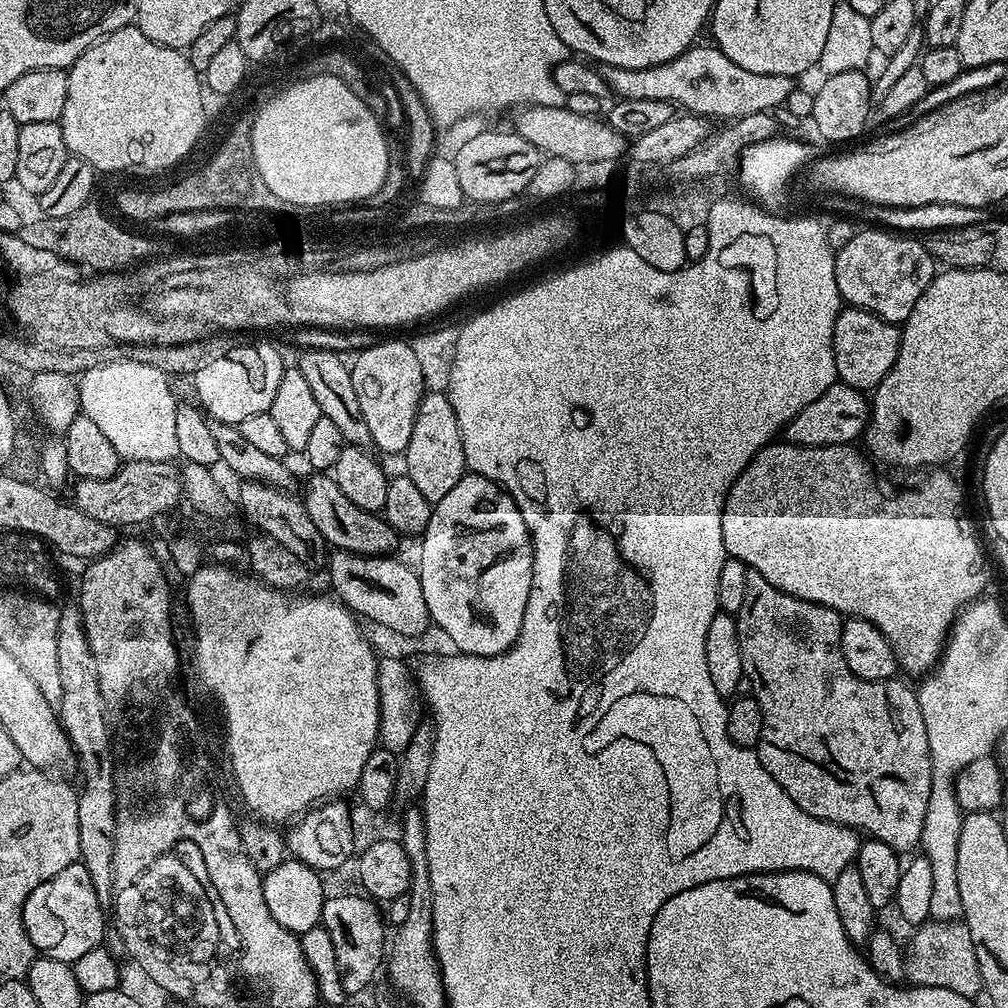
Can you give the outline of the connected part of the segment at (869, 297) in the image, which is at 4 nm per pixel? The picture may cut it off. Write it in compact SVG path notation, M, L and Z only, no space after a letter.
M880 228L857 231L846 246L835 253L836 281L841 301L853 308L873 312L878 318L897 326L903 325L914 310L914 302L922 298L926 286L930 286L938 271L937 261L924 249L919 239L895 236Z

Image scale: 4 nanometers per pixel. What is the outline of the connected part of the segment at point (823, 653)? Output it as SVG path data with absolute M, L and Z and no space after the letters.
M749 571L746 574L746 602L742 602L742 610L736 616L738 626L738 646L742 650L742 666L747 683L752 683L750 688L751 695L755 696L756 701L762 706L762 734L758 751L762 766L810 814L819 820L841 824L844 828L854 828L865 837L886 842L894 851L901 854L914 848L920 848L922 830L926 822L926 810L930 802L932 793L932 759L930 758L930 742L926 742L926 722L922 722L922 710L920 709L920 697L908 684L903 684L900 678L890 680L867 680L858 678L846 666L846 658L842 658L842 626L845 617L840 613L830 610L821 604L815 604L802 598L794 598L766 582L762 574Z

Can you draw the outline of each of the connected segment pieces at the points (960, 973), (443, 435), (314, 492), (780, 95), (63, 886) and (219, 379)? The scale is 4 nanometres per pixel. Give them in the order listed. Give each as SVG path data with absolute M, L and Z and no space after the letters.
M930 920L919 925L906 950L905 977L915 987L944 988L977 997L983 991L984 980L968 928L961 921Z
M429 391L420 400L419 410L415 416L414 430L411 431L407 450L402 454L406 462L405 475L425 496L427 501L441 501L465 475L467 464L462 450L461 434L453 407L445 393Z
M312 474L304 484L302 503L314 526L318 526L325 545L356 556L390 556L397 551L398 533L386 523L383 515L354 506L354 502L338 490L338 482L331 474Z
M703 42L678 54L678 58L653 68L619 68L601 64L598 71L608 84L609 93L616 100L671 100L685 113L705 118L717 116L718 119L724 120L720 122L741 120L744 116L759 112L775 113L775 108L783 109L787 105L794 87L791 76L754 74L750 70L742 70L742 66L738 66L738 62L730 62L730 58L726 58L726 54L722 54L720 48L707 48Z
M77 862L58 870L54 878L42 882L30 894L24 907L24 929L39 955L72 965L82 954L105 943L104 916L106 920L105 905L100 903L86 866Z
M248 342L244 348L234 350L234 354L208 364L191 377L190 384L196 387L199 407L211 419L239 426L253 414L272 411L274 394L278 391L278 382L282 382L285 367L286 361L274 345Z

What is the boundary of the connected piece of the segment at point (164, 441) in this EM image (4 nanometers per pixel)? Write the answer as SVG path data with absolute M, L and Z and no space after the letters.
M112 358L79 377L80 410L110 438L121 461L138 462L175 461L178 456L178 438L174 414L178 400L172 397L169 377L154 366L144 365L135 358Z

